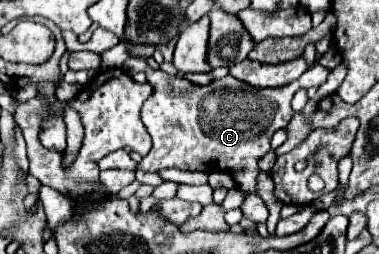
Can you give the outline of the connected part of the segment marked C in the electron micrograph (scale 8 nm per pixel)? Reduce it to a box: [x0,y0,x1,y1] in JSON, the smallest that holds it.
[100,59,328,223]

